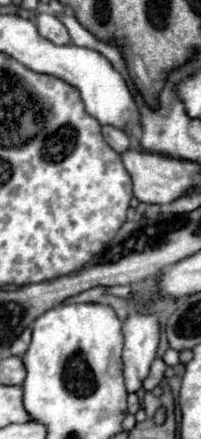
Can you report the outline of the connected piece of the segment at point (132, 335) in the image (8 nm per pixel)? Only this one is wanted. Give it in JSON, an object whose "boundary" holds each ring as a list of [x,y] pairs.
{"boundary":[[[128,315],[122,323],[124,335],[124,379],[126,391],[134,393],[142,387],[142,381],[148,377],[150,365],[156,357],[160,343],[160,323],[158,315]]]}

